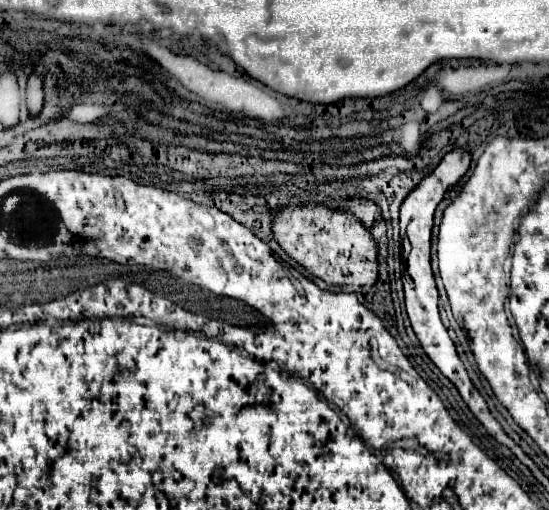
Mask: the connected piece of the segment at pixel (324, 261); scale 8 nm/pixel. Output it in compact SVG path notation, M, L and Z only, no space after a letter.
M301 205L301 207L287 207L281 215L273 221L273 233L277 243L283 251L293 257L299 265L303 265L315 277L321 277L325 283L331 285L361 285L371 287L377 281L377 245L371 233L351 215L341 211L329 211L323 205Z

